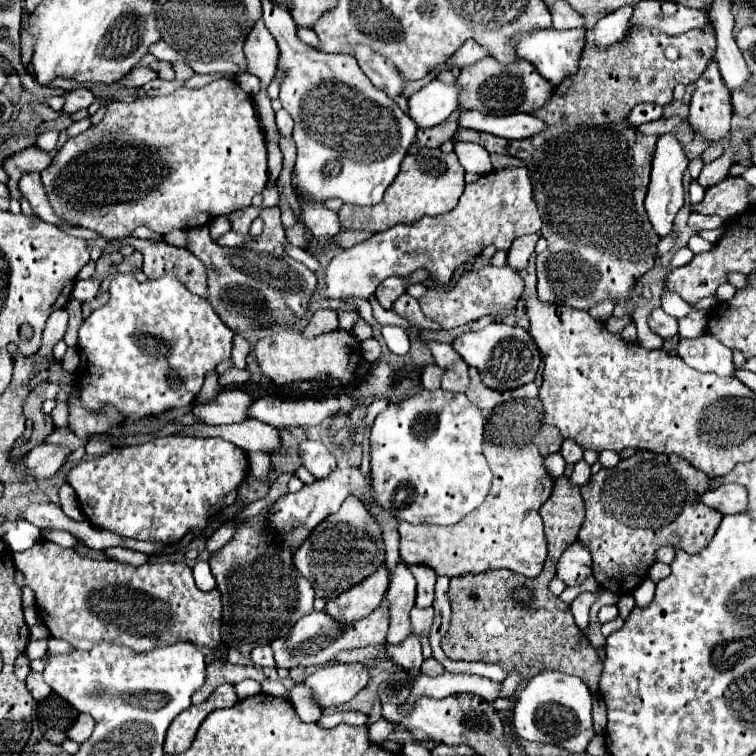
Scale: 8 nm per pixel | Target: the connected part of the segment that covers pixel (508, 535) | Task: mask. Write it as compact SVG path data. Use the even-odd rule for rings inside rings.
M485 443L485 457L487 457L487 463L491 467L491 473L493 473L493 487L487 495L487 499L483 501L481 507L477 507L473 513L469 513L467 517L463 517L459 523L455 525L449 525L449 527L441 527L441 525L429 525L429 527L421 527L421 525L411 525L407 521L399 521L399 535L401 535L401 559L409 565L417 565L417 563L423 563L423 565L429 565L435 569L437 575L447 575L447 577L459 577L463 573L481 573L481 571L489 571L489 569L511 569L515 573L521 573L529 579L537 577L543 569L543 561L547 557L547 541L545 541L545 535L543 535L543 521L541 521L541 515L539 515L539 507L549 499L551 495L551 489L553 489L553 479L551 475L545 471L543 467L543 457L539 453L539 449L535 445L523 445L523 447L501 447L501 445L495 445L495 443Z

